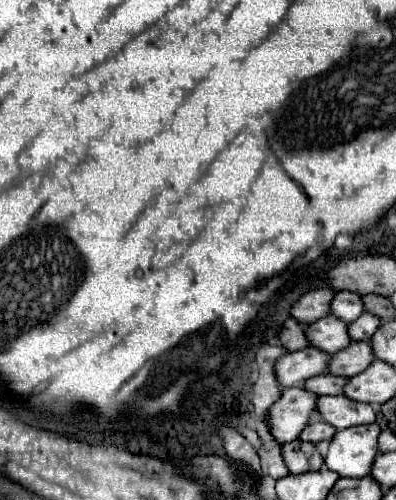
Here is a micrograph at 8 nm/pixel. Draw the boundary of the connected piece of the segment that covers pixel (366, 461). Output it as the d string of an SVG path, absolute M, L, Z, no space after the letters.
M377 424L367 426L355 426L337 430L329 452L325 456L325 466L339 476L351 476L351 478L363 478L369 476L373 460L377 456L377 436L379 436Z

